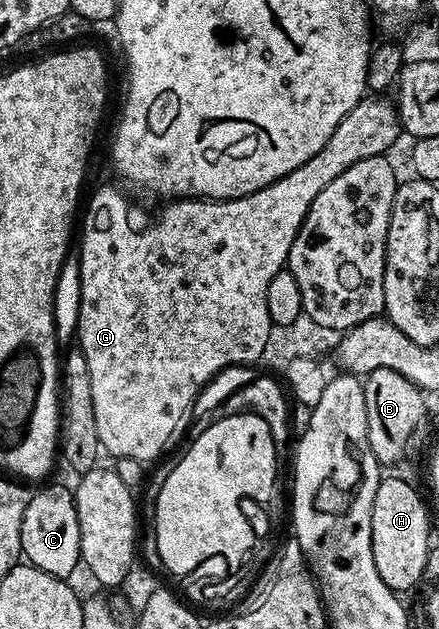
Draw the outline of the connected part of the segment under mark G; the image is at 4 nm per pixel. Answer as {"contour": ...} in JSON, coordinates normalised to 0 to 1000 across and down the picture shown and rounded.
{"contour":[[[825,154],[763,199],[763,211],[708,256],[681,262],[654,281],[590,300],[581,307],[563,307],[563,313],[535,313],[533,316],[462,316],[456,313],[403,313],[385,323],[342,355],[323,361],[303,361],[303,342],[294,337],[294,316],[267,297],[230,297],[203,316],[203,337],[194,342],[194,362],[185,367],[185,490],[175,494],[175,533],[185,537],[180,556],[198,568],[198,593],[207,593],[207,638],[216,644],[216,682],[226,682],[226,701],[241,719],[257,722],[260,731],[280,727],[298,727],[308,733],[337,738],[358,722],[374,719],[376,692],[394,685],[394,672],[403,672],[403,660],[421,653],[421,641],[440,634],[440,622],[449,622],[449,609],[458,603],[476,603],[503,577],[558,577],[560,580],[583,579],[595,569],[599,552],[608,544],[608,533],[622,521],[624,514],[608,498],[608,453],[626,434],[636,434],[656,420],[658,397],[727,307],[781,269],[800,269],[809,256],[827,256],[836,250],[877,246],[884,234],[904,221],[904,213],[916,213],[918,203],[904,181],[904,172],[893,162],[886,164],[877,154]]]}

